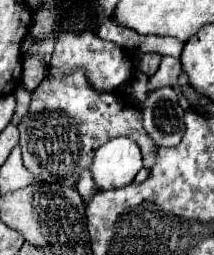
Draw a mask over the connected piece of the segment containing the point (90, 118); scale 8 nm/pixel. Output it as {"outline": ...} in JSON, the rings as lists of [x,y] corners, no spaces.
{"outline":[[[82,71],[72,75],[50,73],[34,91],[28,115],[18,125],[20,149],[24,151],[24,165],[48,181],[50,175],[62,175],[68,185],[74,185],[82,169],[90,169],[94,151],[110,141],[112,137],[126,135],[142,147],[144,167],[150,169],[154,163],[154,141],[142,129],[142,113],[130,101],[120,101],[114,93],[98,93],[90,87]]]}

